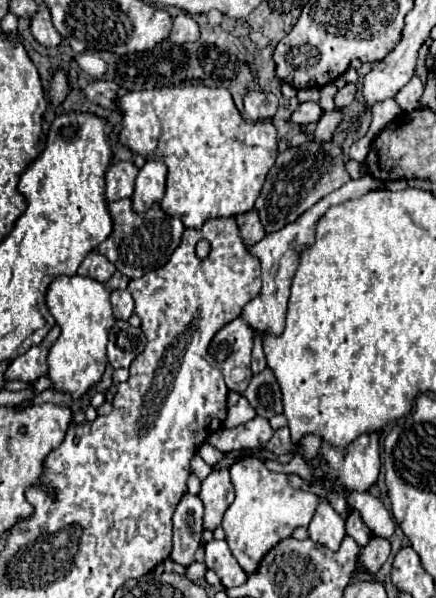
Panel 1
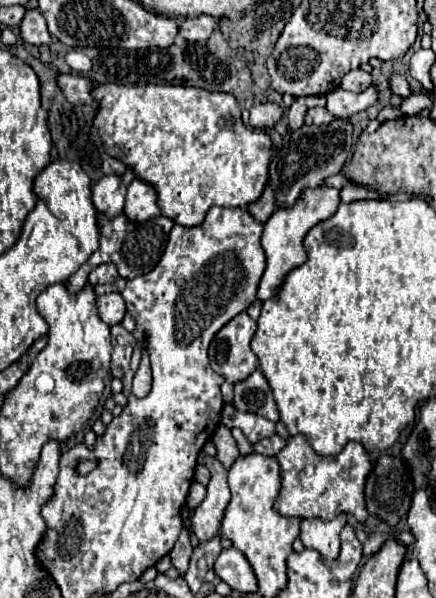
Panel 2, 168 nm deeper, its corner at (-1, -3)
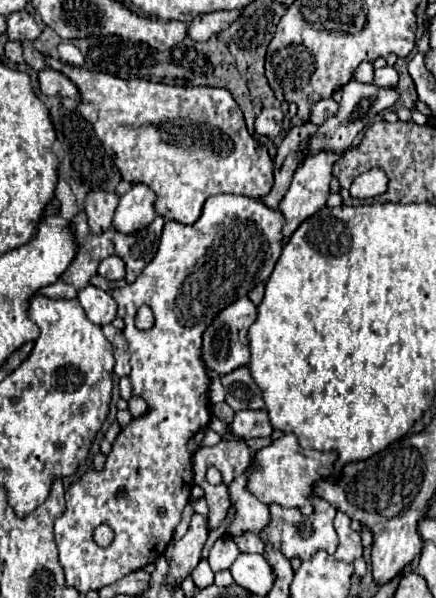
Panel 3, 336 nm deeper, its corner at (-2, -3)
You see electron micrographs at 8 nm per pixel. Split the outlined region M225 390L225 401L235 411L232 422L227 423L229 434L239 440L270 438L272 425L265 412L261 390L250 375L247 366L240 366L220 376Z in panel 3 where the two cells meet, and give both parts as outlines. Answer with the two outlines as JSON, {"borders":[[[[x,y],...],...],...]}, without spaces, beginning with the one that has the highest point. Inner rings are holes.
{"borders":[[[[240,366],[229,374],[220,376],[220,380],[226,393],[225,401],[235,412],[265,409],[261,390],[254,382],[247,366]]],[[[246,409],[235,412],[232,422],[227,423],[227,430],[236,439],[245,441],[252,438],[267,439],[273,433],[273,428],[265,409]]]]}

